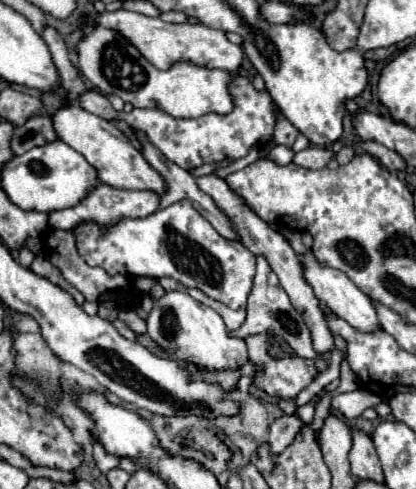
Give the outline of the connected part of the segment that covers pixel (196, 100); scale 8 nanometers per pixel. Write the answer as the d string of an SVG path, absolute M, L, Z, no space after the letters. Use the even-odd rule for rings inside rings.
M95 27L79 41L79 69L103 95L115 93L133 107L157 107L171 117L201 117L207 113L227 115L235 103L229 93L233 75L223 69L203 69L193 63L175 63L169 71L155 69L117 31Z

